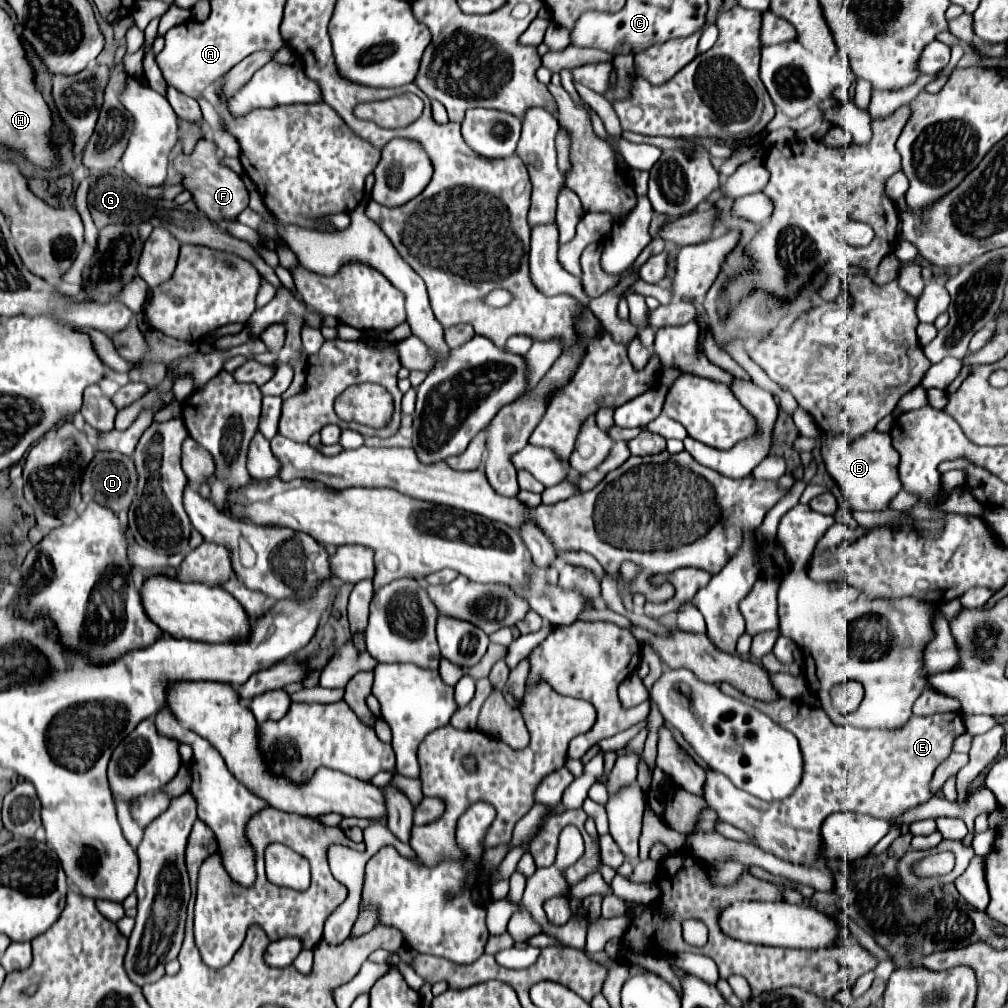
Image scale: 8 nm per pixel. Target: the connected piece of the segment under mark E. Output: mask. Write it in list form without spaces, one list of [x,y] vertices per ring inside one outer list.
[[[730,684],[720,686],[722,692],[766,712],[776,724],[790,730],[798,738],[804,756],[804,776],[798,790],[794,790],[794,796],[778,802],[764,802],[738,790],[726,776],[710,770],[706,774],[704,796],[722,822],[752,834],[756,846],[762,850],[796,864],[820,862],[820,826],[822,820],[834,812],[850,810],[860,814],[900,814],[912,806],[924,804],[930,798],[928,782],[936,766],[952,752],[952,742],[964,734],[960,712],[910,716],[904,726],[892,730],[860,730],[834,724],[822,708],[814,708],[798,700],[778,698],[772,702],[762,702],[744,696]]]

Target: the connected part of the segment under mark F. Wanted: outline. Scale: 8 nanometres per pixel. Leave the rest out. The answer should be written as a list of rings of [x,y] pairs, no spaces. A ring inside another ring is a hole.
[[[202,140],[202,144],[198,144],[198,148],[190,154],[190,156],[182,156],[176,154],[174,158],[174,168],[178,172],[184,174],[184,186],[186,190],[190,190],[194,194],[194,202],[198,204],[198,208],[218,226],[224,226],[224,218],[236,220],[236,216],[248,208],[248,190],[242,182],[242,178],[232,172],[230,168],[224,168],[218,164],[218,156],[216,156],[216,144]]]

